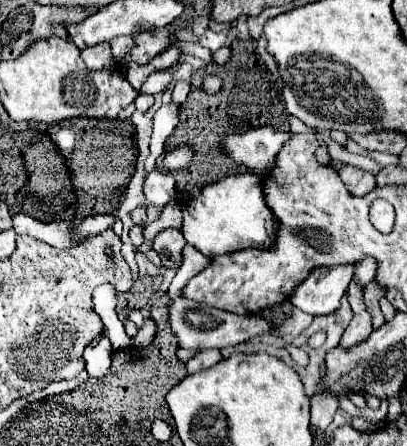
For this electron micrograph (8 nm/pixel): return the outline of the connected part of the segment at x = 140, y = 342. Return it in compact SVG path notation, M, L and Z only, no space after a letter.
M146 320L144 326L138 330L138 334L132 338L132 342L134 342L136 348L146 348L146 346L152 342L154 334L156 334L156 324L154 324L154 320Z

